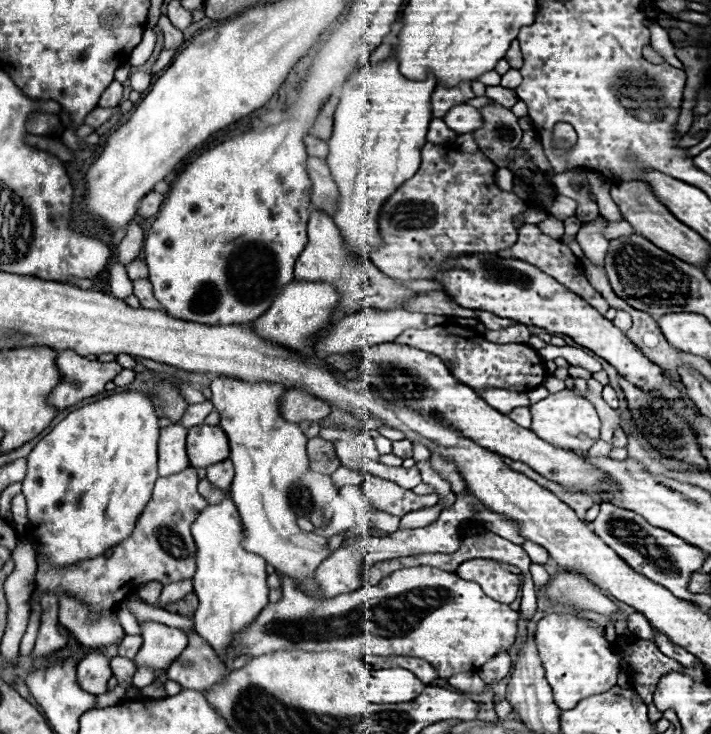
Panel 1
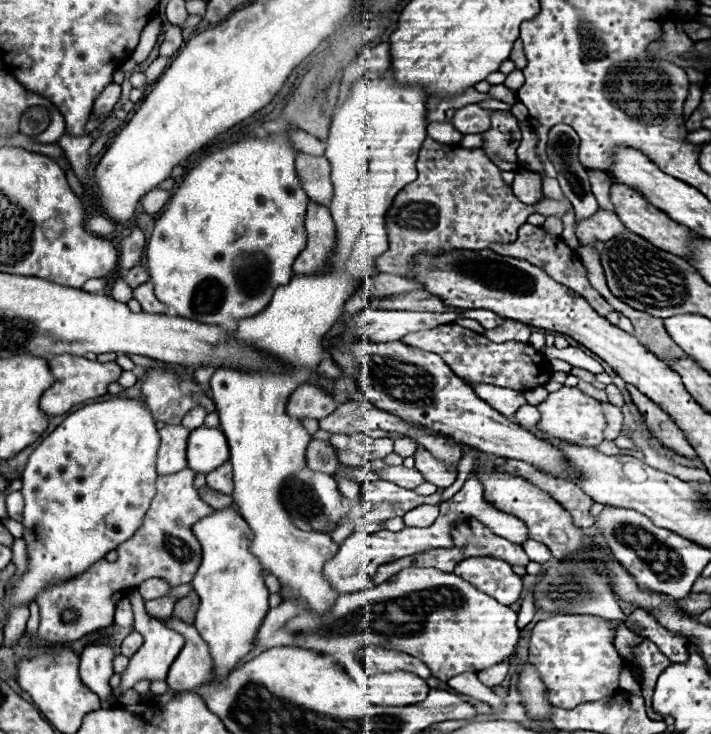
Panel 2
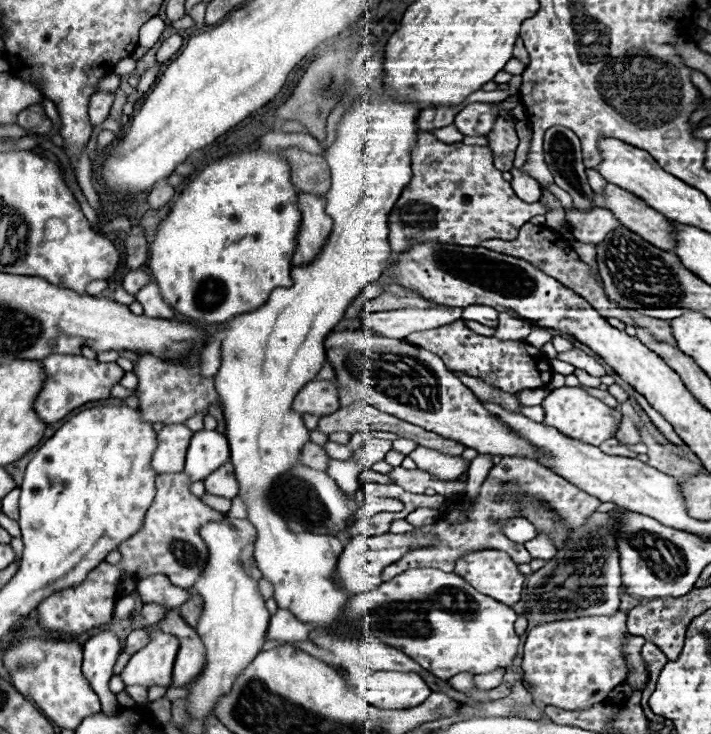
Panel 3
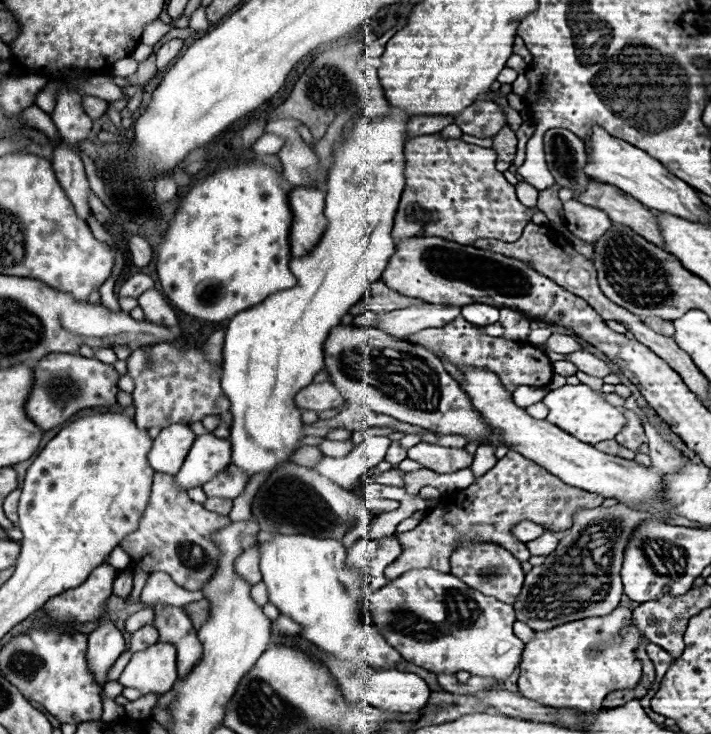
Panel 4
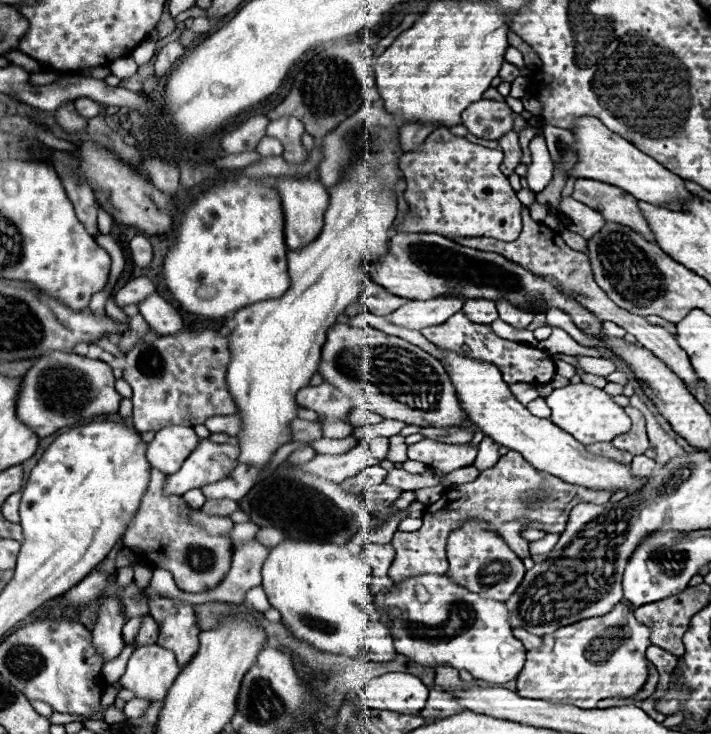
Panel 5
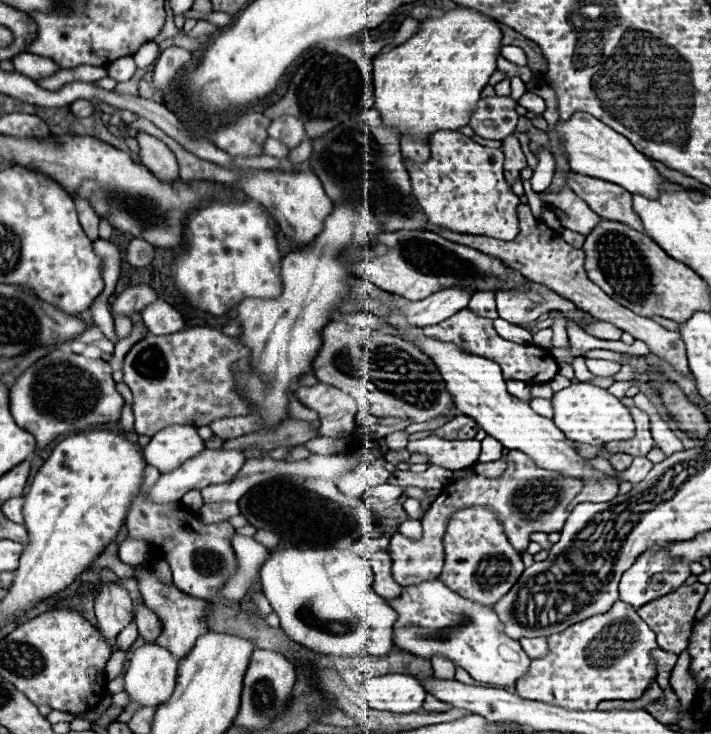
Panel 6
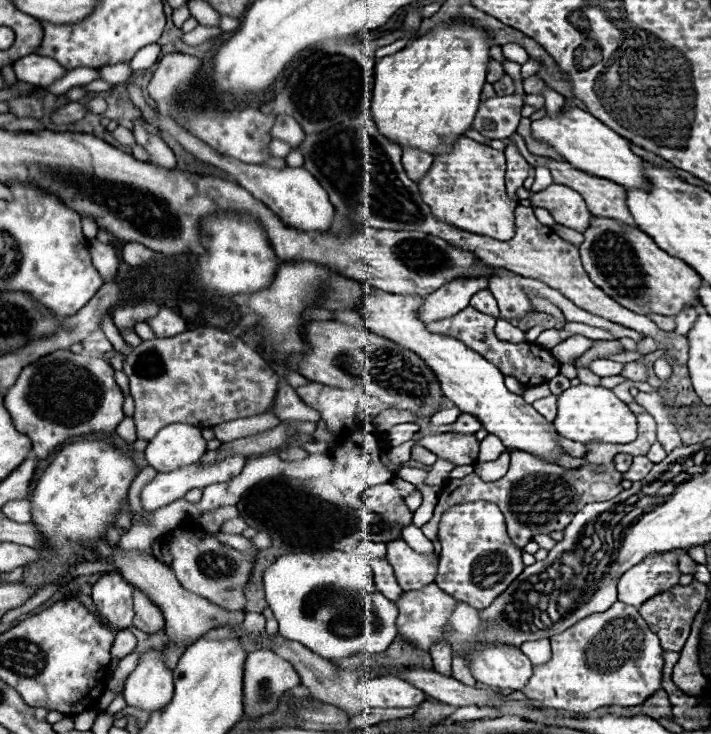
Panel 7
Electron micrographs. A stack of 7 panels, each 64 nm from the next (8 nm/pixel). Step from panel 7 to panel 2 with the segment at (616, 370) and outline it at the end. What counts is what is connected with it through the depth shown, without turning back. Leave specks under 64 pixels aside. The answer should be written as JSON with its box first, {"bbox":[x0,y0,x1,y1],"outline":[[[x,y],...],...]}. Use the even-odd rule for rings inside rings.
{"bbox":[541,346,604,374],"outline":[[[572,346],[562,348],[562,350],[558,350],[558,348],[550,348],[548,350],[548,348],[544,348],[541,352],[544,352],[547,360],[558,358],[558,360],[564,360],[564,362],[576,366],[576,368],[584,368],[584,370],[588,370],[592,374],[602,374],[604,372],[604,368],[592,356],[588,356],[586,352],[582,352],[580,348],[572,348]]]}

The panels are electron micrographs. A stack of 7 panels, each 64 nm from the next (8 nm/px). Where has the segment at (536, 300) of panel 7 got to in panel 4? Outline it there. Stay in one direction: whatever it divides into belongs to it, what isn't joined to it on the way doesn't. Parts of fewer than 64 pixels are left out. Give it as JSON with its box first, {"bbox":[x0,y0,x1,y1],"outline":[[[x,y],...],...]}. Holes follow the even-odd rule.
{"bbox":[542,332,584,354],"outline":[[[554,332],[554,334],[542,344],[542,348],[544,348],[544,350],[558,352],[558,354],[572,354],[572,352],[584,350],[574,336],[568,336],[568,334],[564,334],[564,332]]]}

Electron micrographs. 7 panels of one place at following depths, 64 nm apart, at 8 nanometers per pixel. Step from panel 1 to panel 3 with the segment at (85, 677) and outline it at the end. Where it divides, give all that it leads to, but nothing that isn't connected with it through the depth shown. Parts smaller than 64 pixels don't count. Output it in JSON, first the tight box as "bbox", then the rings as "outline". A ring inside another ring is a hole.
{"bbox":[82,630,122,716],"outline":[[[104,630],[104,632],[92,636],[84,644],[82,672],[90,680],[96,694],[100,696],[102,712],[108,716],[118,714],[122,710],[116,696],[108,690],[108,680],[112,678],[112,668],[116,664],[116,658],[120,656],[120,652],[122,652],[122,644],[120,644],[118,636],[110,630]]]}

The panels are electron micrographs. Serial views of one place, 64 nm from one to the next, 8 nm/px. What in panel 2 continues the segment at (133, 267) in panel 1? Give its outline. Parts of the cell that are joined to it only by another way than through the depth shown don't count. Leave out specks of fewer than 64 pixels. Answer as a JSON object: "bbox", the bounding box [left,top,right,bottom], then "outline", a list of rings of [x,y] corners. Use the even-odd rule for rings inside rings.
{"bbox":[124,264,148,290],"outline":[[[138,264],[138,266],[134,266],[134,268],[130,268],[130,270],[126,272],[124,280],[126,280],[126,284],[134,290],[134,288],[138,288],[140,284],[148,282],[148,272]]]}

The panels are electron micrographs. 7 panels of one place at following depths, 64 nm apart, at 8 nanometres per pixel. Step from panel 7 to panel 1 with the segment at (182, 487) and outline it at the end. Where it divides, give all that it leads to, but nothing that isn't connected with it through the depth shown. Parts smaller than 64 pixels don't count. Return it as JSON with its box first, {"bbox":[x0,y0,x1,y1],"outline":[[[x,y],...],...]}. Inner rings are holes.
{"bbox":[188,426,230,468],"outline":[[[192,426],[188,430],[188,460],[192,468],[206,468],[224,462],[230,456],[230,446],[220,426]]]}

